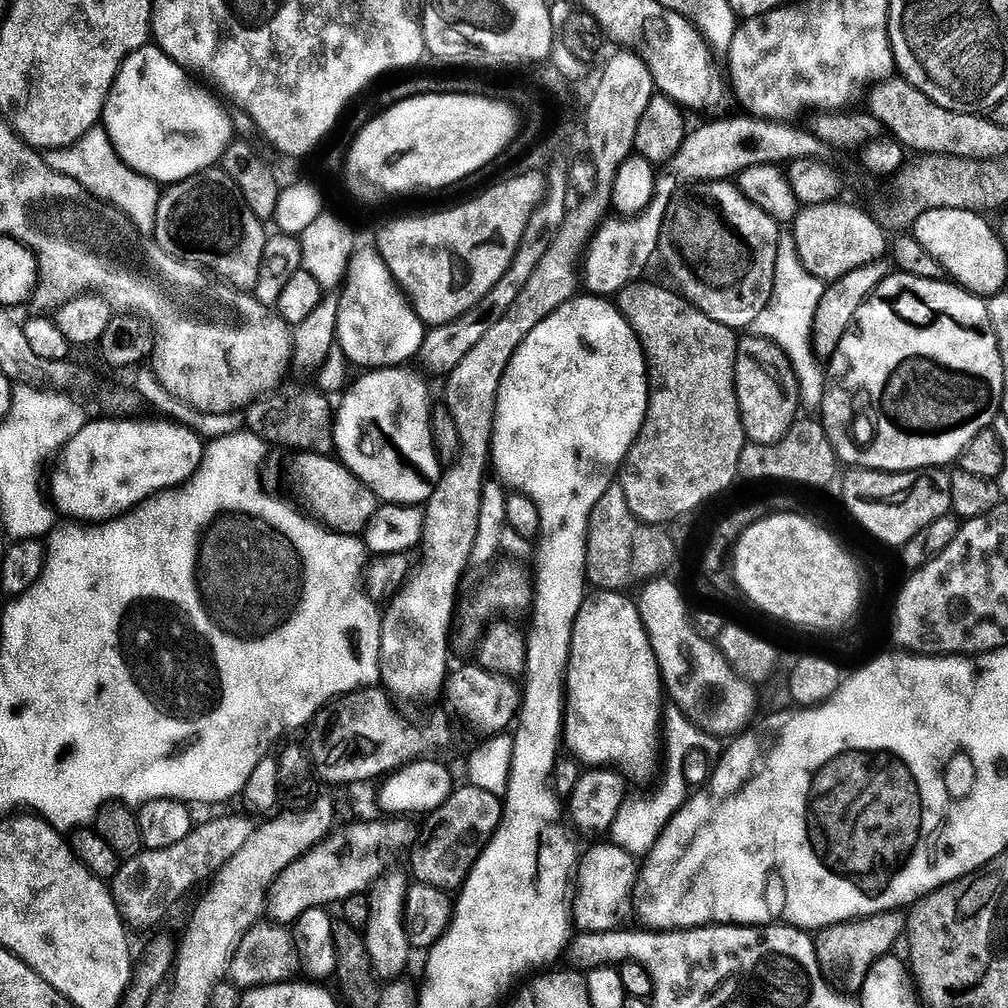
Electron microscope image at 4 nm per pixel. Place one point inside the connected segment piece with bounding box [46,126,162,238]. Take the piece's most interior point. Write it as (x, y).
(93, 161)

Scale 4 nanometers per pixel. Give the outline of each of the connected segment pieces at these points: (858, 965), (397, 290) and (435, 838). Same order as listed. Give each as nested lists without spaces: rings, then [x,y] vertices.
[[[903,911],[880,912],[876,916],[864,916],[860,920],[847,920],[829,928],[819,929],[815,937],[816,953],[820,963],[829,973],[840,980],[845,980],[856,990],[863,989],[864,982],[871,973],[871,968],[893,951],[895,944],[905,939],[906,916]]]
[[[375,251],[364,252],[361,256],[353,255],[350,268],[357,273],[355,278],[356,292],[348,297],[343,297],[338,314],[336,339],[338,347],[344,352],[344,357],[349,365],[357,364],[360,370],[373,370],[381,368],[395,368],[409,363],[408,360],[416,351],[425,347],[426,326],[420,320],[420,315],[412,307],[407,296],[404,295],[392,272],[384,264]]]
[[[473,786],[457,787],[441,809],[440,825],[428,840],[428,845],[416,860],[415,879],[445,890],[460,890],[475,868],[479,856],[487,849],[492,836],[498,831],[504,818],[501,797],[488,790]]]

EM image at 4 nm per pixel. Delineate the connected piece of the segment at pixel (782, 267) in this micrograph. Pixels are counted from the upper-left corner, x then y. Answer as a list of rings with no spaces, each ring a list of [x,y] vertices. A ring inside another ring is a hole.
[[[781,233],[771,297],[767,299],[762,314],[755,320],[753,329],[755,335],[774,342],[790,358],[800,380],[801,401],[807,409],[819,409],[825,401],[828,389],[827,373],[814,354],[816,320],[826,288],[825,281],[811,275],[803,266],[793,233]],[[802,328],[806,328],[806,336],[802,334]]]

